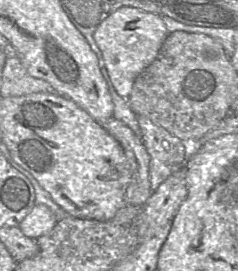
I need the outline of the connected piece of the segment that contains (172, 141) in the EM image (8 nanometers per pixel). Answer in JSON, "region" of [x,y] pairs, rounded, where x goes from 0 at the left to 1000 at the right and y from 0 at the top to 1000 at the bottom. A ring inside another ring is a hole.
{"region":[[[576,428],[576,443],[588,469],[584,502],[630,576],[626,657],[634,697],[647,708],[702,657],[773,616],[798,572],[786,531],[807,528],[807,520],[756,517],[605,428]]]}

